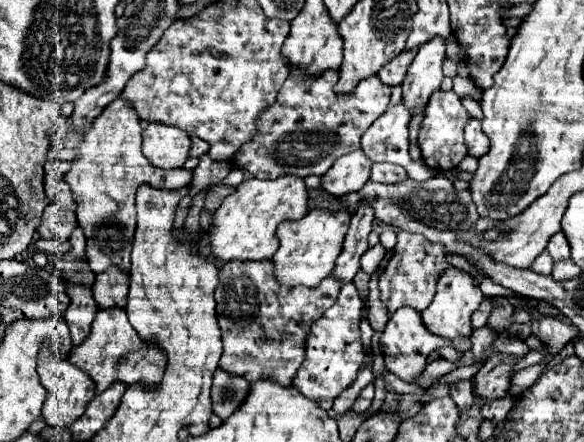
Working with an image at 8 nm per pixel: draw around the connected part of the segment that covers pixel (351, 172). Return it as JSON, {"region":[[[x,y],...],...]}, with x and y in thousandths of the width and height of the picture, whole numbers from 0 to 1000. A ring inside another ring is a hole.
{"region":[[[603,342],[572,364],[565,387],[551,400],[551,428],[568,437],[572,446],[589,446],[596,437],[616,432],[623,414],[634,405],[637,364],[627,346]]]}

